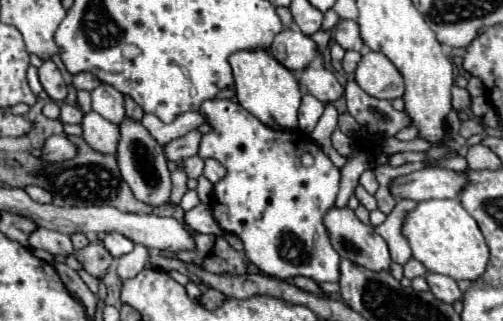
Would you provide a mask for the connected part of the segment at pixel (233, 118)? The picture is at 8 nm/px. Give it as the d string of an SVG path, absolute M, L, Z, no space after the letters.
M212 98L204 102L200 112L208 118L212 132L202 136L198 156L214 158L228 170L228 174L214 184L210 202L214 218L218 220L222 230L236 234L244 242L246 258L268 276L282 280L308 276L314 282L338 282L340 256L332 248L328 232L324 230L324 210L328 210L328 206L334 206L340 186L340 170L332 164L332 160L314 142L308 142L304 134L272 130L232 100Z

